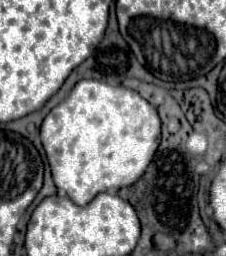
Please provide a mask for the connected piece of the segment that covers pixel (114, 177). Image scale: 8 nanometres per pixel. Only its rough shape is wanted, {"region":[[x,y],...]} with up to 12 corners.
{"region":[[81,79],[41,125],[77,205],[139,181],[161,121],[131,89]]}

